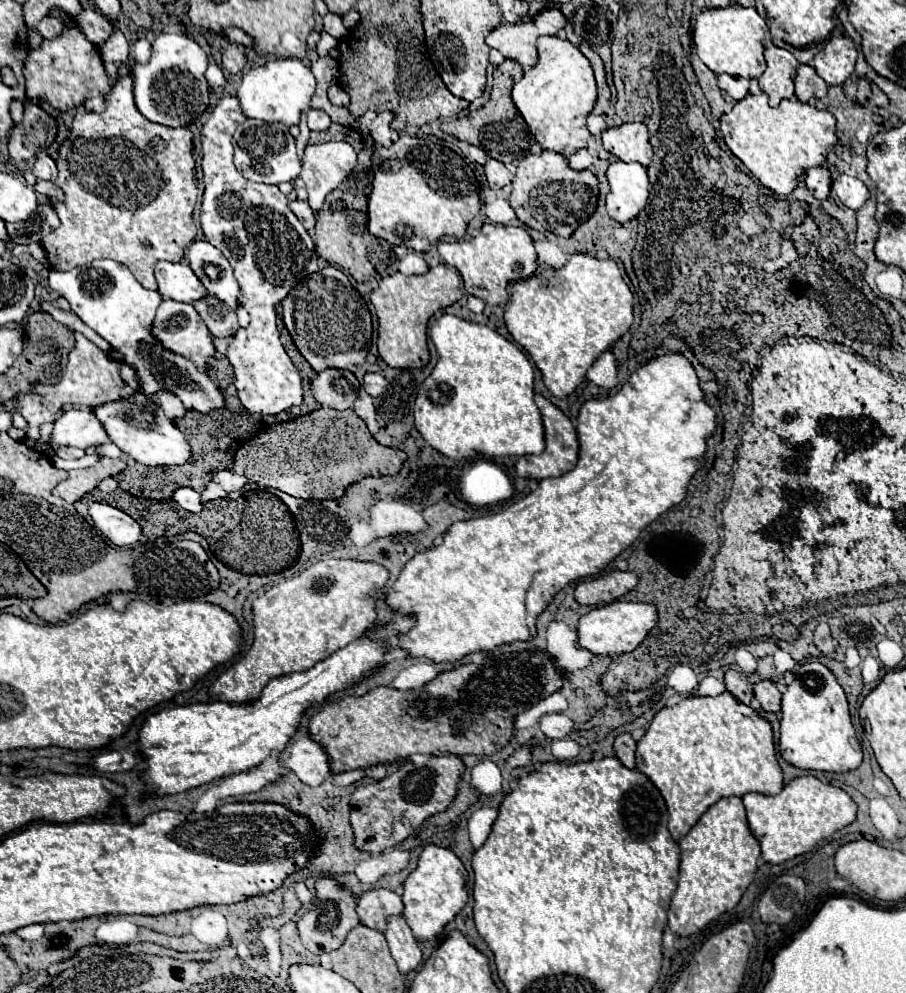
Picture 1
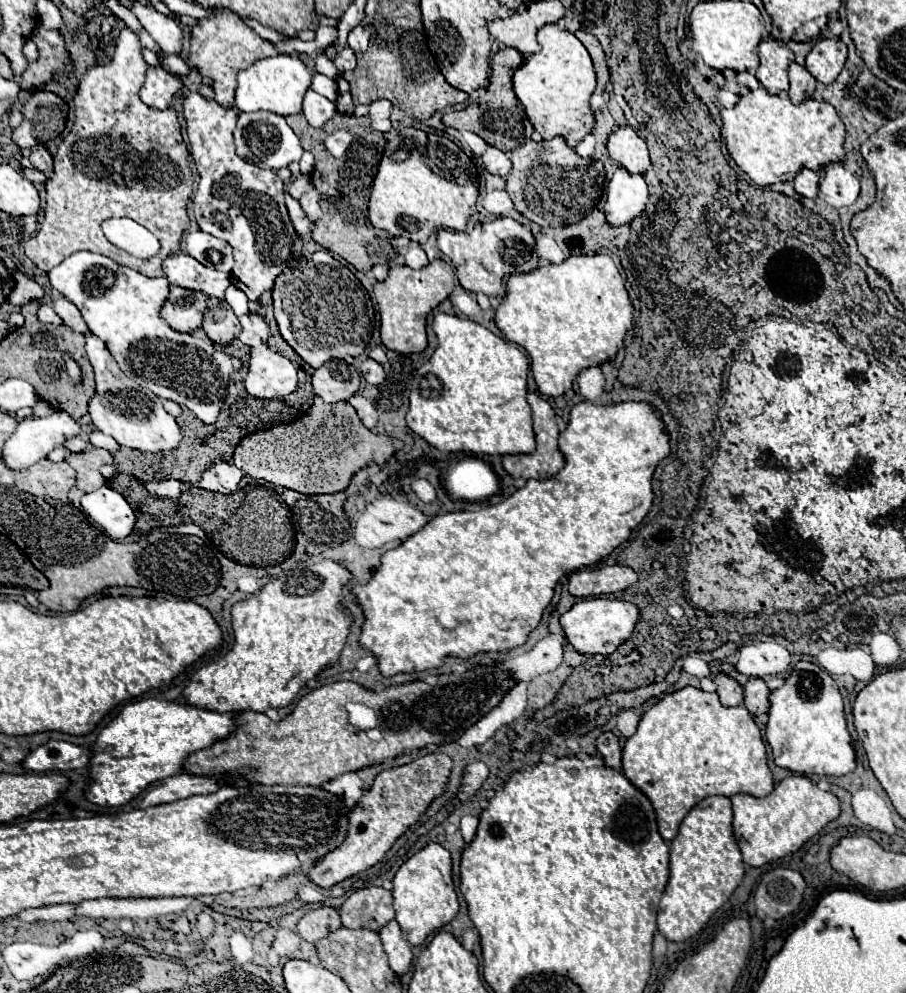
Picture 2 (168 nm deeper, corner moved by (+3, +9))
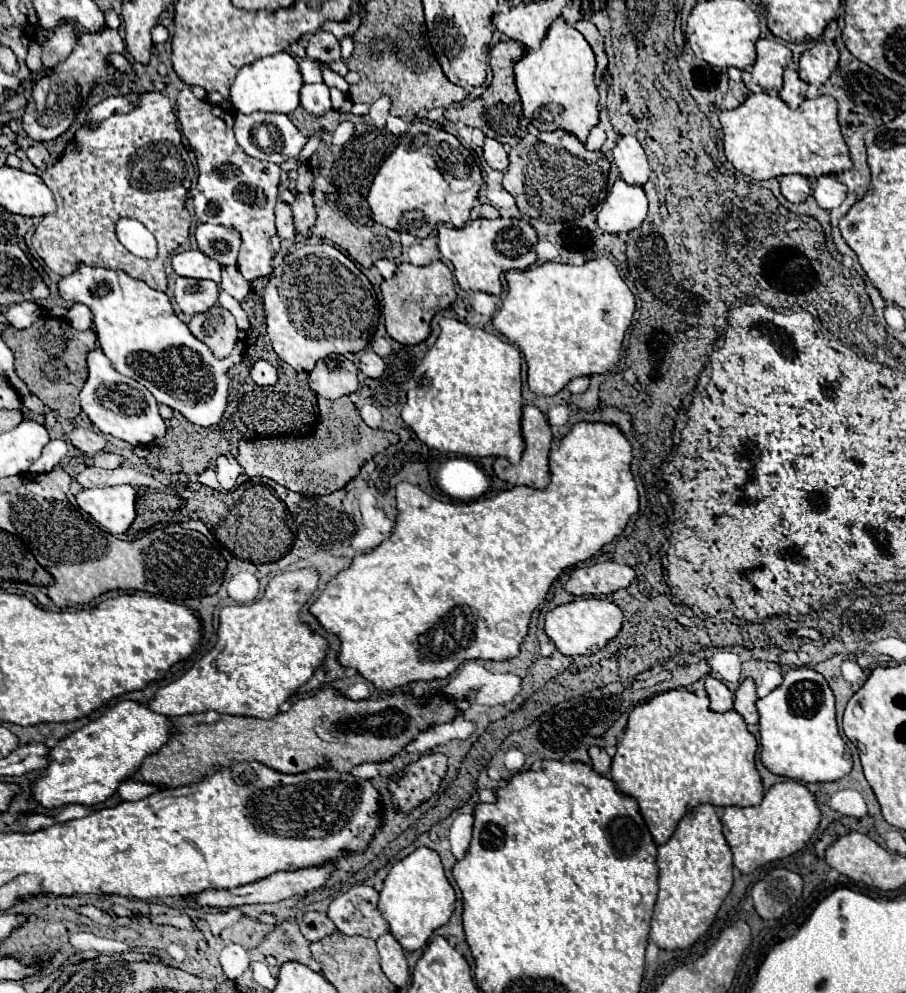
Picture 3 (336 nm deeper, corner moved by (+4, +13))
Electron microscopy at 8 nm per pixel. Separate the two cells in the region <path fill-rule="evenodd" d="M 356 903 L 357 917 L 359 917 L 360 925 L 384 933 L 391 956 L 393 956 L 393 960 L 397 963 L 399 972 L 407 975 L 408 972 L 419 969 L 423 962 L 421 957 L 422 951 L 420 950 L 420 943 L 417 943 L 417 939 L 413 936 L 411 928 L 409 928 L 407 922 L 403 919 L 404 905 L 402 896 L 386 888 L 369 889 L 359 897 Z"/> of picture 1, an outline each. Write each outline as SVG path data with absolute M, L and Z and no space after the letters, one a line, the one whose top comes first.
M386 888L369 889L357 900L357 917L362 927L384 933L387 918L403 915L402 896Z
M393 915L387 918L384 935L391 956L397 963L397 969L401 974L407 975L408 972L419 969L423 962L420 943L417 943L417 939L413 936L411 928L402 915Z

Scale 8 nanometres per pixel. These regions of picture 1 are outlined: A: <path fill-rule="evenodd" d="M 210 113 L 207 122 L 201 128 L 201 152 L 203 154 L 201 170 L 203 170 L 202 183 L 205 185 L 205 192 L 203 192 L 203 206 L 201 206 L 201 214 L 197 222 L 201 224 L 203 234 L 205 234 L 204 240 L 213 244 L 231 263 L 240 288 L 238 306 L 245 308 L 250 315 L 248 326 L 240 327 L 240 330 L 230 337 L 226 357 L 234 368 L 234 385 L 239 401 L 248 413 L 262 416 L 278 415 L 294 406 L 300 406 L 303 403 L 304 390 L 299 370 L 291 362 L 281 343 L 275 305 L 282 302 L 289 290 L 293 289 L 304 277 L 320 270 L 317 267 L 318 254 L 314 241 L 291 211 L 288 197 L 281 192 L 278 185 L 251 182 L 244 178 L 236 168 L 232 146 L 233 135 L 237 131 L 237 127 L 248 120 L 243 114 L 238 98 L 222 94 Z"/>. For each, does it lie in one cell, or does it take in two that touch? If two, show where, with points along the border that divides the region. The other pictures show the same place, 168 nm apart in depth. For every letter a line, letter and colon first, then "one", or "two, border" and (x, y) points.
A: one

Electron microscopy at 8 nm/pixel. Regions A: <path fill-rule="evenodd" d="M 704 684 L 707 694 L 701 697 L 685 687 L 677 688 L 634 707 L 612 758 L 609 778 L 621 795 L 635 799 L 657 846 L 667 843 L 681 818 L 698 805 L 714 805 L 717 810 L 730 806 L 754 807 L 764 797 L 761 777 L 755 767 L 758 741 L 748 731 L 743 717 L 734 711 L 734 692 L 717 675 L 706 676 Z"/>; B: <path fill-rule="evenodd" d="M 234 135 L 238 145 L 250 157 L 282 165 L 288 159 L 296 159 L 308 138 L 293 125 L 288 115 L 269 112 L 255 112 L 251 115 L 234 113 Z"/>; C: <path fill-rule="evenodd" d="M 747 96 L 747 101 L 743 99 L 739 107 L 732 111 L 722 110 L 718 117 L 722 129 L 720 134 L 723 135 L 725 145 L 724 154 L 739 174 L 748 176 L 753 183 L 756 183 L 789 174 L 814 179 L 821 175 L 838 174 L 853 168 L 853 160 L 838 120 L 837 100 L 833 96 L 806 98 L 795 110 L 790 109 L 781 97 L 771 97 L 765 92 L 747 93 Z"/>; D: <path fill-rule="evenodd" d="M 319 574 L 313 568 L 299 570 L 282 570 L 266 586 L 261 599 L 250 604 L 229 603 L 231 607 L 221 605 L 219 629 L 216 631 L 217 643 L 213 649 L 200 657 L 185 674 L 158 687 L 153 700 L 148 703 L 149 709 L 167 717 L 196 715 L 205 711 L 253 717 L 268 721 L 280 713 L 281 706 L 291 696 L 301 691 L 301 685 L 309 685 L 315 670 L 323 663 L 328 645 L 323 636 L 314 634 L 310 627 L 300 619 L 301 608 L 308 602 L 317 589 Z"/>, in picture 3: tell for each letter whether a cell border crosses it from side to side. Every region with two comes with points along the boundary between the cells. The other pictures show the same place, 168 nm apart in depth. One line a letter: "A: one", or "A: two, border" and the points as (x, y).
A: two, border (706, 695), (710, 710), (717, 712), (733, 710)
B: one
C: one
D: one

